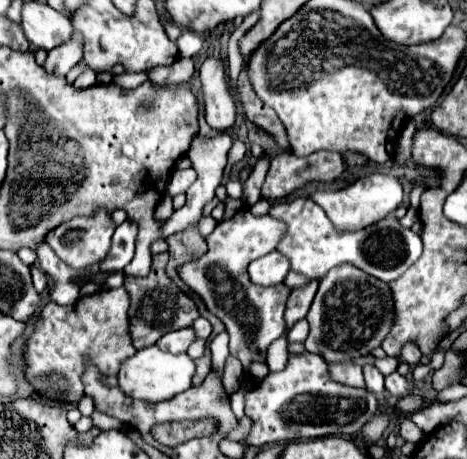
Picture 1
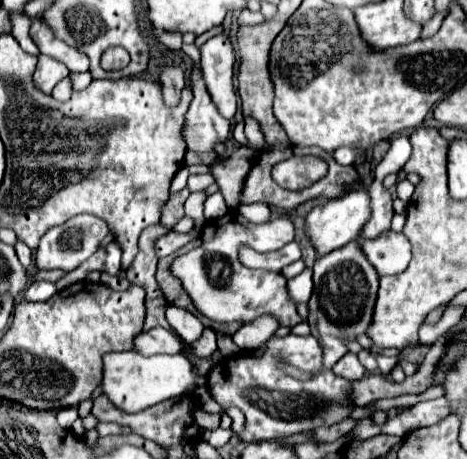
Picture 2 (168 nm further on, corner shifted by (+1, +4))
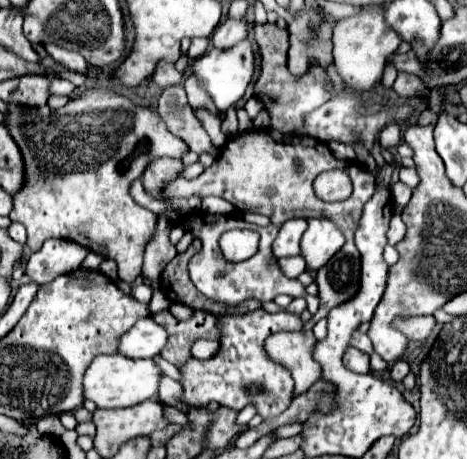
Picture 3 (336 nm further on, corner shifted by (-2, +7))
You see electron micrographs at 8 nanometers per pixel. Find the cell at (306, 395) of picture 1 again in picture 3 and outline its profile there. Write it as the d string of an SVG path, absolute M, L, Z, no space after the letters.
M257 309L247 315L227 315L219 317L219 325L223 331L221 347L215 357L207 361L189 361L183 373L183 403L191 407L207 407L207 401L217 401L223 407L231 407L241 411L247 405L257 409L257 415L263 419L273 419L281 415L293 401L293 378L279 365L273 365L265 357L263 341L277 331L303 331L303 323L297 315L279 311L267 313L265 309Z

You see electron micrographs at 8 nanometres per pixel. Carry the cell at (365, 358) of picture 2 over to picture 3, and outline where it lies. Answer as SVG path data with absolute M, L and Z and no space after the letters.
M361 331L353 333L353 337L351 337L351 345L353 345L353 347L357 347L359 351L367 353L367 355L371 355L371 353L373 353L373 345L371 345L371 339L369 339L365 333L361 333Z

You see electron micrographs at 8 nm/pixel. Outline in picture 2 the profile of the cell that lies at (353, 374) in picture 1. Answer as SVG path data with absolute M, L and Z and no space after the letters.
M348 352L342 360L338 360L338 362L334 364L332 372L334 372L336 376L342 376L342 378L350 380L350 382L352 382L352 380L360 380L360 378L366 374L366 370L364 370L362 364L358 362L356 354L352 354L352 352Z

